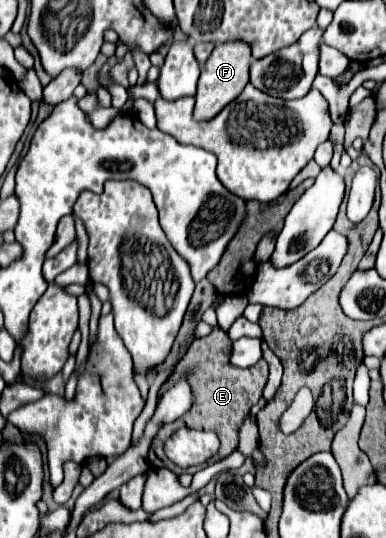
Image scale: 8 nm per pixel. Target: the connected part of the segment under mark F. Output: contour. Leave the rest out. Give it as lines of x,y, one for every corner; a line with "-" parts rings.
227,41
215,45
213,53
201,67
201,77
197,85
197,103
195,103
195,119
207,121
215,117
227,103
231,103
249,83
249,65
251,65
251,47
245,41

